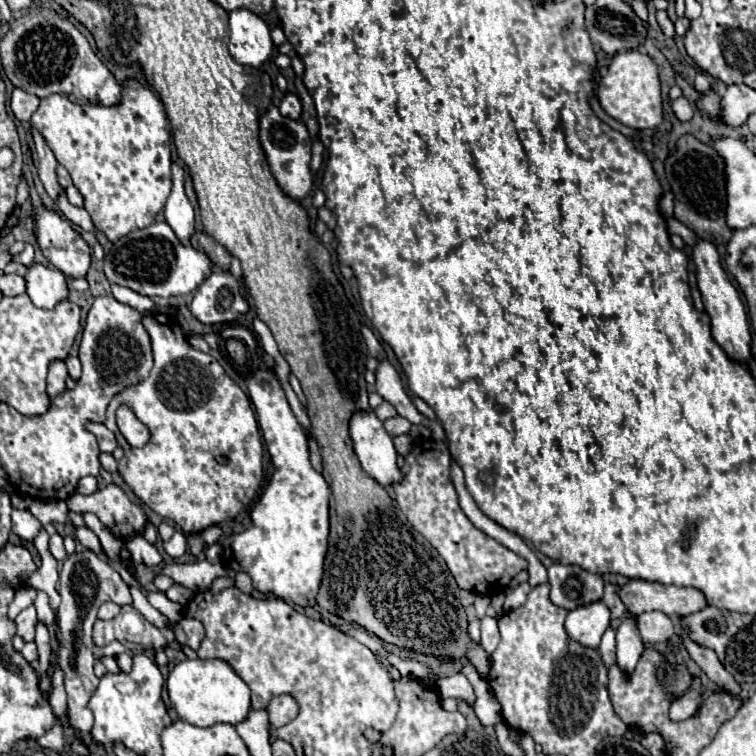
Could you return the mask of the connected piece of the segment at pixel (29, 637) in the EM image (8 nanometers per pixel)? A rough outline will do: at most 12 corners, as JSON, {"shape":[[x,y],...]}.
{"shape":[[35,606],[15,618],[17,636],[33,642],[37,624]]}

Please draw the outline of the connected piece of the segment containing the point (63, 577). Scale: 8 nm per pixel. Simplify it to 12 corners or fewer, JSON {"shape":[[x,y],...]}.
{"shape":[[91,550],[59,574],[59,662],[70,726],[91,732],[97,690],[91,628],[129,586]]}

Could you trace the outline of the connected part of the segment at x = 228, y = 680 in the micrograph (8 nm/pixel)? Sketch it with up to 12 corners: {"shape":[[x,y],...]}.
{"shape":[[183,660],[167,678],[181,720],[239,724],[249,688],[223,660]]}

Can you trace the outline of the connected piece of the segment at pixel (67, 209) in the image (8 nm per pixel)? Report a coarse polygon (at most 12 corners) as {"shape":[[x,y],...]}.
{"shape":[[65,192],[57,198],[59,210],[69,222],[95,232],[95,224],[85,208],[71,206]]}

